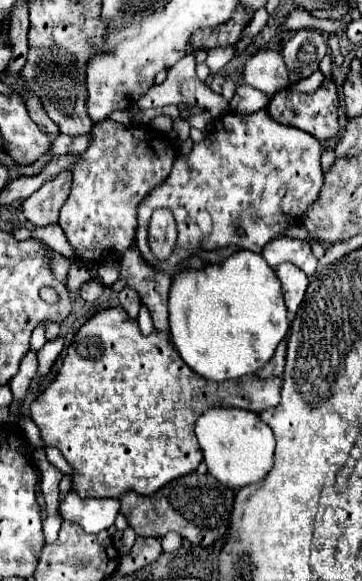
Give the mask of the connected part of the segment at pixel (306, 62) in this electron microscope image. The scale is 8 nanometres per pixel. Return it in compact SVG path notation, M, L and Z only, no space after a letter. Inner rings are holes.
M297 30L287 44L283 46L283 58L289 72L289 82L297 84L303 78L309 78L317 68L323 56L327 54L327 42L319 30Z

